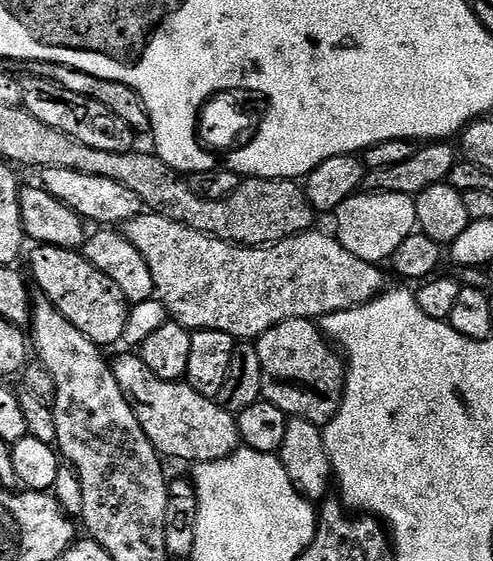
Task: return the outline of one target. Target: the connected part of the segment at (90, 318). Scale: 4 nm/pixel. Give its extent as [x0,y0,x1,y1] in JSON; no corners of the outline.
[28,245,130,349]

